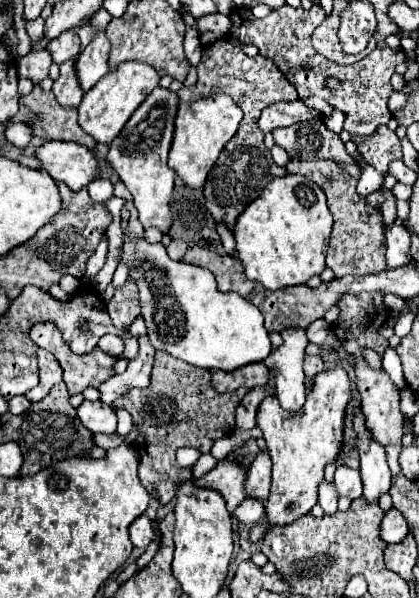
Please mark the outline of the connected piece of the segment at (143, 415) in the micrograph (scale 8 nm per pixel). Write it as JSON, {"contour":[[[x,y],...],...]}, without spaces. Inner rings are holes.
{"contour":[[[157,352],[149,388],[147,390],[133,388],[113,404],[115,408],[123,406],[125,410],[129,410],[133,422],[141,426],[147,456],[145,450],[141,450],[143,454],[139,456],[141,458],[139,478],[147,490],[151,490],[151,486],[159,490],[161,494],[159,504],[167,504],[175,496],[177,486],[183,480],[191,478],[191,468],[181,468],[175,460],[177,448],[191,446],[201,452],[209,452],[215,440],[229,436],[235,430],[235,410],[243,394],[239,394],[239,390],[219,394],[211,390],[209,380],[211,380],[209,372],[189,366],[187,362],[181,362],[171,354]],[[155,406],[171,406],[171,408],[155,408]]]}

